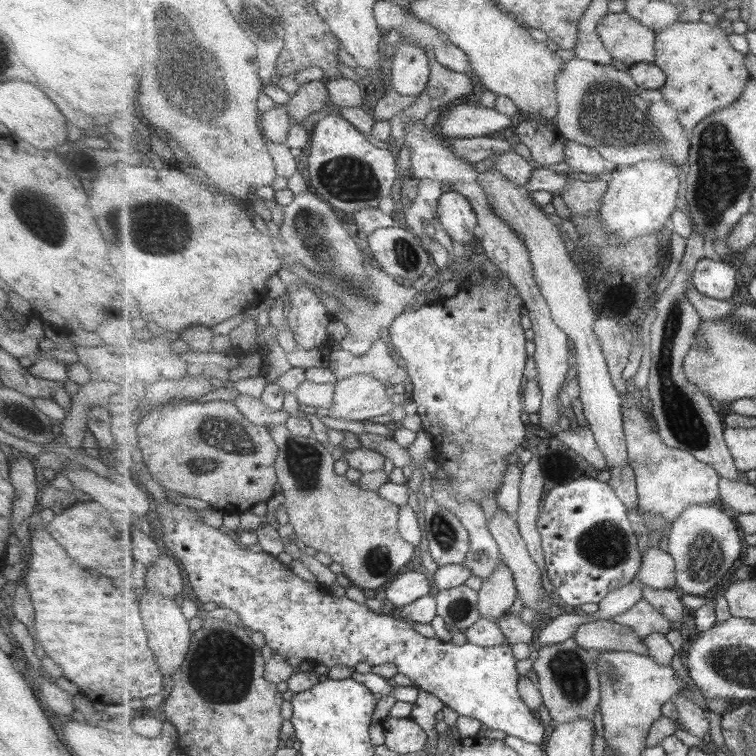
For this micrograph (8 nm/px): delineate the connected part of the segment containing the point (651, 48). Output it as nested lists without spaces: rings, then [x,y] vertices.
[[[627,12],[621,14],[608,13],[605,18],[599,20],[597,31],[601,35],[603,45],[609,49],[613,59],[625,63],[627,68],[641,62],[655,63],[657,34],[653,29],[645,27],[639,20],[634,19]]]

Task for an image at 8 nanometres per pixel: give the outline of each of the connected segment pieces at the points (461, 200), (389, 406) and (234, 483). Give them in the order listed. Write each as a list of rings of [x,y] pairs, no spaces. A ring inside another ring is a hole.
[[[453,190],[445,191],[440,198],[438,221],[451,240],[465,244],[475,238],[475,228],[479,224],[472,202]]]
[[[357,374],[336,384],[335,403],[329,417],[357,422],[389,415],[395,410],[387,386],[369,374]]]
[[[215,400],[203,404],[181,402],[169,404],[161,410],[151,409],[147,416],[134,416],[132,443],[151,470],[154,484],[163,484],[169,491],[196,498],[208,503],[222,514],[243,514],[259,502],[267,502],[275,496],[275,484],[279,483],[276,470],[278,444],[265,427],[252,424],[235,403]]]

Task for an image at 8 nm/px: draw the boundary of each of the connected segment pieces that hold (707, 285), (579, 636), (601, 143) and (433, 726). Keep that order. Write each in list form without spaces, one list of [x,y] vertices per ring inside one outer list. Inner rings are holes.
[[[703,257],[692,278],[695,288],[705,296],[721,300],[736,299],[740,286],[737,270],[726,259],[715,261]]]
[[[599,619],[583,623],[577,628],[574,640],[585,650],[595,648],[598,652],[624,650],[649,654],[645,640],[639,637],[630,627],[615,620]]]
[[[575,56],[557,74],[557,94],[560,111],[556,125],[568,140],[597,150],[615,166],[633,166],[642,161],[673,159],[679,172],[686,173],[685,164],[690,164],[692,140],[689,140],[689,132],[684,125],[678,124],[677,112],[673,104],[665,100],[661,90],[641,88],[627,70],[617,70],[613,65],[600,65]]]
[[[421,690],[409,716],[414,721],[417,721],[428,733],[429,748],[426,748],[423,752],[427,753],[427,755],[437,754],[435,745],[439,741],[439,733],[437,732],[437,718],[435,716],[437,716],[437,712],[443,710],[445,705],[437,695]]]

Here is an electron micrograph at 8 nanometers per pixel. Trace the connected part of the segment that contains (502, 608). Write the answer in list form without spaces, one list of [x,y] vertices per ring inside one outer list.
[[[505,561],[497,565],[497,570],[491,575],[491,579],[481,584],[479,589],[479,611],[481,618],[494,619],[502,617],[513,606],[513,602],[519,597],[519,589],[515,585],[513,570]]]

